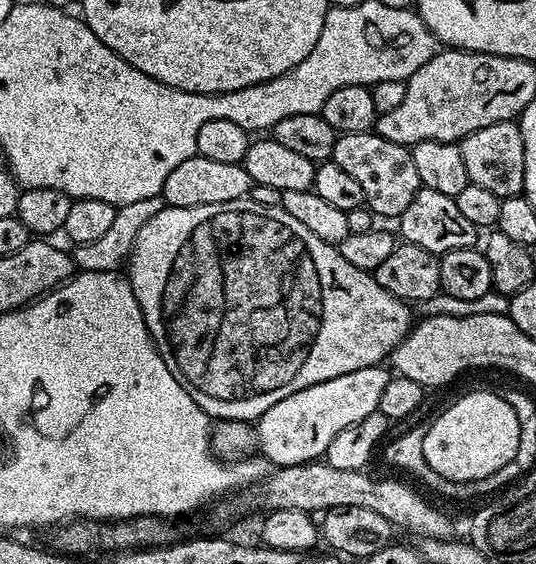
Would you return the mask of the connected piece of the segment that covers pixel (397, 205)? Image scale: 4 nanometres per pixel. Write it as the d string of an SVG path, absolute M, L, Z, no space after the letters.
M375 132L340 135L331 161L357 181L363 188L365 206L380 217L382 214L385 218L400 219L401 214L407 212L407 204L411 204L418 190L422 189L419 172L415 172L412 149L383 140L383 136Z

